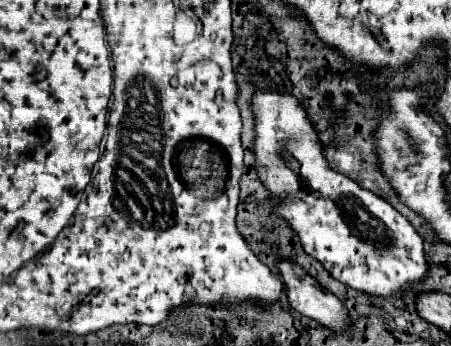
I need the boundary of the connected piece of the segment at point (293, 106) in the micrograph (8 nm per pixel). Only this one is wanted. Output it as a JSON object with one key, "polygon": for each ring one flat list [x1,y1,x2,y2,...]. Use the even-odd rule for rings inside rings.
{"polygon":[[256,91,252,97,252,109,256,115,254,153,260,181,270,189,272,197,280,201,276,213,288,219,308,255,318,259,340,283,374,297,402,295,408,285,422,283,428,277,430,267,426,261,424,243,410,221,372,191,358,187,358,183,328,167,322,155,322,145,306,117,306,111,290,95]]}

